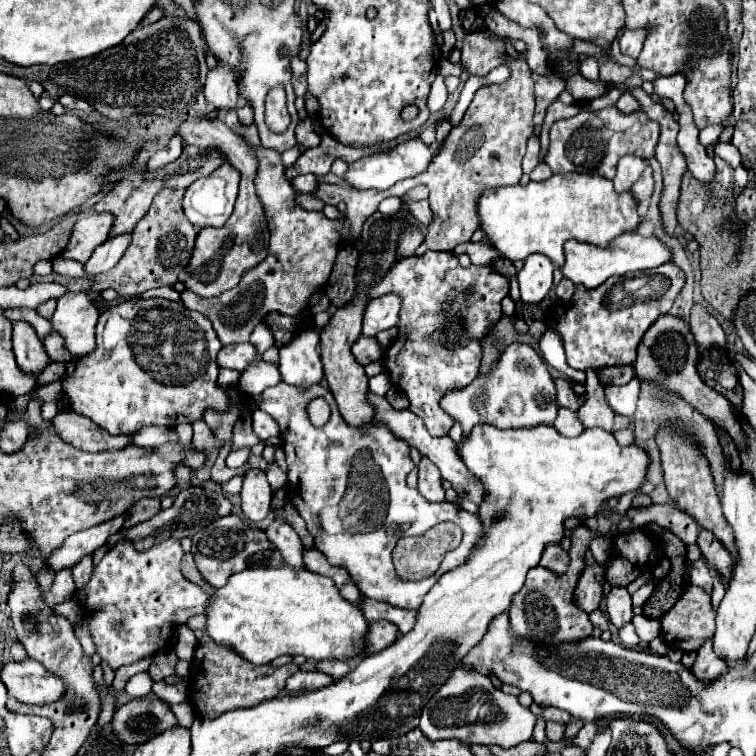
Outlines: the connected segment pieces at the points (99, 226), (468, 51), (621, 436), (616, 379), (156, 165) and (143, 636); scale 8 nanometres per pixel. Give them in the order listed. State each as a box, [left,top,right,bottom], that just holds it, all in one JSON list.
[[62,213,112,263],[462,31,506,77],[613,423,635,447],[596,363,636,385],[148,135,182,169],[82,539,208,669]]

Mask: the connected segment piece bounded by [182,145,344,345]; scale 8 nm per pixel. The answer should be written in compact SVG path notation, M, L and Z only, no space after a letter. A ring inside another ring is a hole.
M252 147L260 171L256 171L256 193L264 205L264 213L270 229L270 251L268 257L244 273L240 285L224 291L220 297L204 299L192 291L182 291L182 301L188 309L204 313L218 333L218 339L228 343L248 341L252 329L264 321L272 311L282 315L298 315L308 307L312 293L320 291L328 283L332 265L342 241L342 219L328 219L322 211L306 211L296 205L296 191L284 177L284 163L280 151L268 147Z

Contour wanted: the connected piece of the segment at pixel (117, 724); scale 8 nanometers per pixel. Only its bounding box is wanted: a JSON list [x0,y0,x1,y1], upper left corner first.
[112,699,176,745]

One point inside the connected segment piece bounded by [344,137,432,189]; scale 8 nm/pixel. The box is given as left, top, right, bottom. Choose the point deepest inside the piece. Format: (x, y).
(381, 171)

